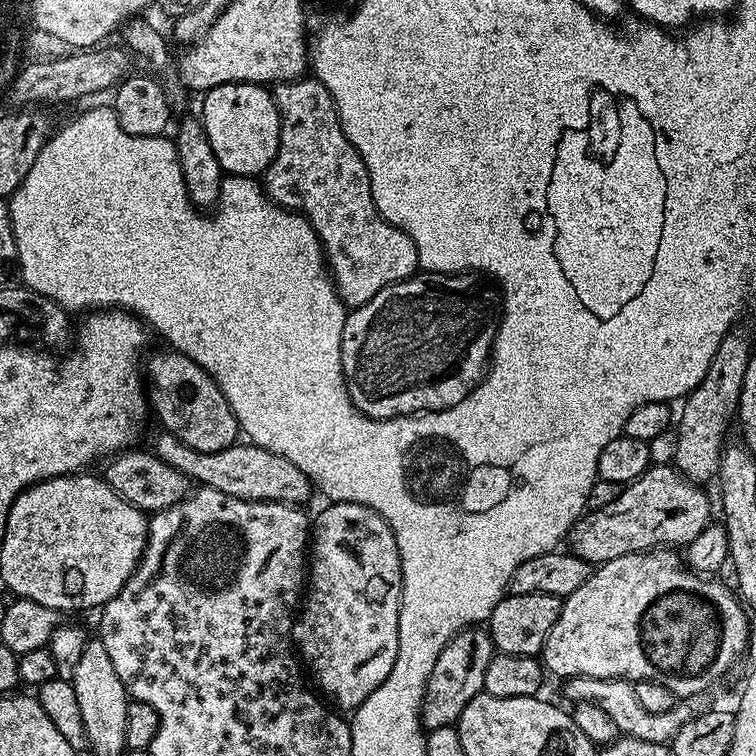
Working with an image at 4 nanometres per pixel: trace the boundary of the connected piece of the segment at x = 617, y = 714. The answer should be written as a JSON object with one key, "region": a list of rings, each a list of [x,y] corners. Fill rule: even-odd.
{"region":[[[570,676],[563,681],[564,696],[571,702],[581,704],[582,702],[590,702],[602,706],[602,710],[606,710],[606,714],[610,714],[610,718],[614,718],[617,733],[633,736],[642,742],[654,742],[655,744],[668,744],[674,734],[678,734],[678,730],[687,720],[692,719],[694,709],[691,703],[680,702],[675,708],[671,708],[666,714],[650,714],[650,710],[643,709],[638,703],[638,694],[636,686],[630,680],[607,680],[606,678],[590,678],[589,676]]]}

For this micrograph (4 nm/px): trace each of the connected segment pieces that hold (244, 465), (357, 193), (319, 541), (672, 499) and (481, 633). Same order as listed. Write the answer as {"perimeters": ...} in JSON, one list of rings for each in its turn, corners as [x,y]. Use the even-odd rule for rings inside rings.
{"perimeters":[[[[163,430],[157,432],[150,448],[163,464],[172,466],[197,485],[230,494],[230,498],[304,506],[314,493],[312,481],[306,473],[298,470],[298,466],[294,466],[294,462],[282,458],[277,452],[259,448],[257,444],[237,442],[226,450],[203,452],[186,446],[174,434]]],[[[315,78],[286,80],[274,88],[278,114],[280,115],[280,145],[278,154],[263,173],[262,184],[269,200],[282,208],[301,213],[310,222],[324,249],[328,271],[336,285],[336,292],[345,309],[361,308],[378,290],[407,280],[418,272],[416,263],[421,263],[422,252],[414,246],[412,237],[396,228],[374,206],[374,194],[370,190],[370,174],[358,154],[358,150],[348,141],[340,125],[330,90]]],[[[338,500],[327,506],[329,508],[322,509],[317,520],[315,517],[310,532],[310,587],[295,617],[292,639],[299,659],[306,665],[310,676],[312,671],[314,684],[316,679],[315,687],[337,709],[354,710],[366,702],[366,698],[370,698],[370,694],[374,694],[374,690],[386,682],[390,670],[394,670],[398,654],[400,583],[404,579],[398,542],[387,520],[374,510],[354,502]]],[[[672,464],[649,466],[638,479],[621,487],[618,498],[610,506],[585,511],[566,537],[567,543],[572,543],[570,551],[587,564],[599,566],[626,554],[686,546],[713,519],[704,491],[701,485],[677,472]]],[[[469,626],[450,638],[450,642],[438,654],[434,670],[428,676],[424,691],[424,704],[420,708],[420,719],[425,729],[450,728],[466,710],[470,698],[484,691],[486,666],[490,666],[494,655],[492,637],[480,626]]]]}

